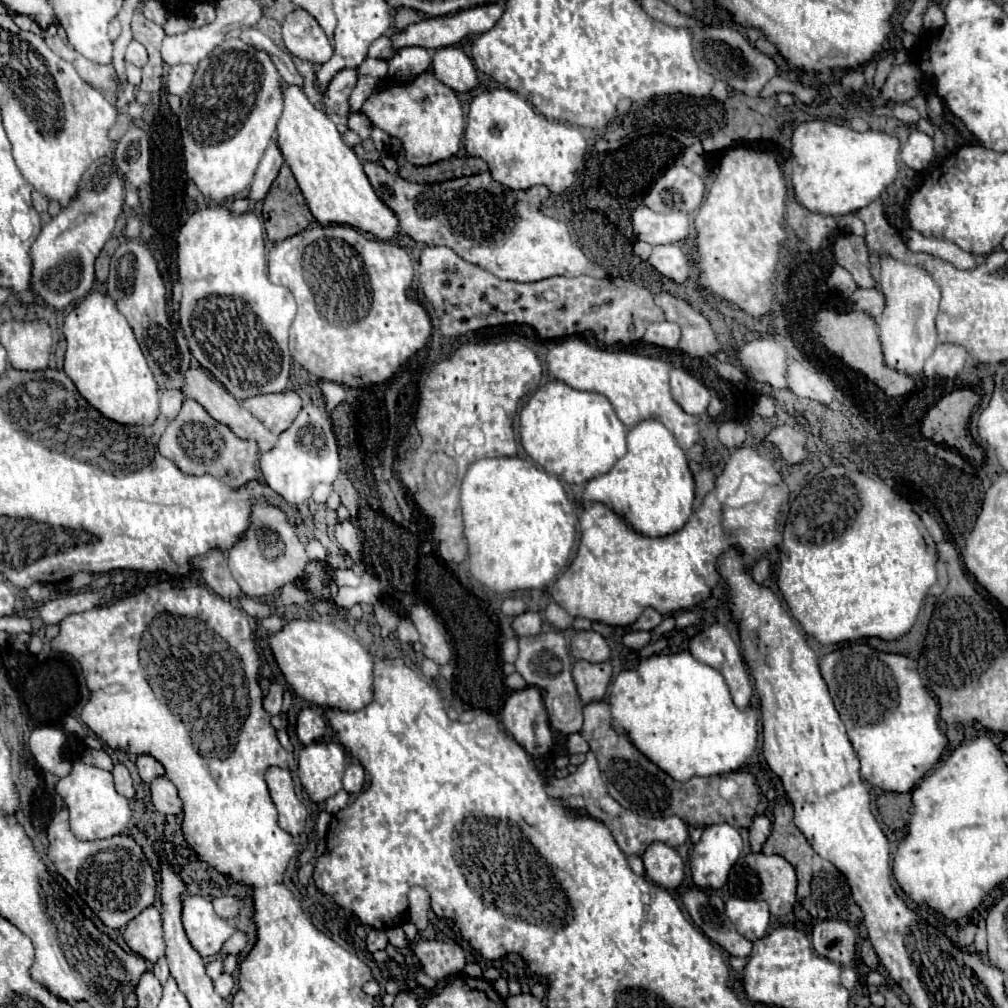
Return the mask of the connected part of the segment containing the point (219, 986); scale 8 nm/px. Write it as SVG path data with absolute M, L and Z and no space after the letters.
M220 974L216 980L214 980L214 988L216 992L222 996L222 998L228 998L232 994L232 988L234 988L234 978L230 974Z

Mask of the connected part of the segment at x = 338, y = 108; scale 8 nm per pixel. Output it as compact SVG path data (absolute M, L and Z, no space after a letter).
M342 70L334 76L334 80L330 82L330 86L326 88L324 92L324 110L326 114L336 114L340 118L348 118L350 116L350 94L352 94L352 88L356 84L356 78L358 78L358 72L356 70Z

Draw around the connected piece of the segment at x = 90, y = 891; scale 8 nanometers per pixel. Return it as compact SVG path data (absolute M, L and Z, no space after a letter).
M60 810L48 828L48 858L56 870L68 880L68 884L84 898L84 902L100 916L108 928L120 928L128 924L136 914L154 904L156 880L154 872L142 854L140 846L126 834L118 834L102 844L102 856L98 844L78 840L68 826L68 812Z

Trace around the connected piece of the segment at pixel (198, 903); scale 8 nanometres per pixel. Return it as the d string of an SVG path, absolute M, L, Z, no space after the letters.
M200 894L182 900L182 926L192 948L202 958L212 958L234 934L234 928L216 916L212 902Z

